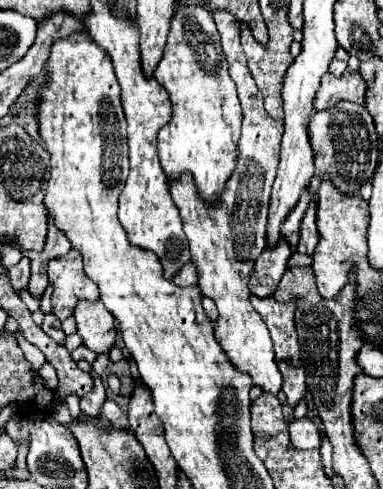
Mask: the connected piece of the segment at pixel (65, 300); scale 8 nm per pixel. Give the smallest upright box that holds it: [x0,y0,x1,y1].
[48,249,98,321]

